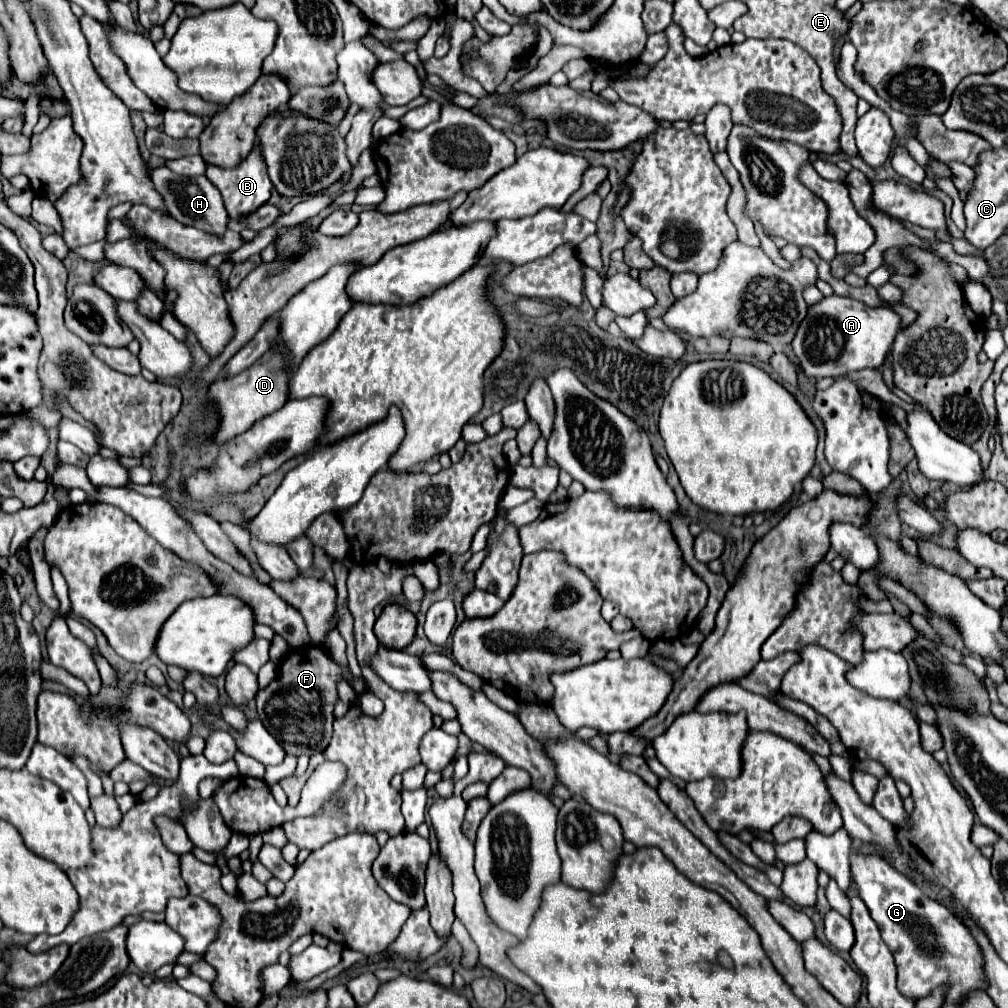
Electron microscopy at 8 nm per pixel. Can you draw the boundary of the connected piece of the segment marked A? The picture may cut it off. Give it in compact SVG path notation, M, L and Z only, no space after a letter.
M828 296L808 308L792 340L792 350L808 378L836 378L864 368L880 368L896 334L900 318L890 306L870 308L844 296Z

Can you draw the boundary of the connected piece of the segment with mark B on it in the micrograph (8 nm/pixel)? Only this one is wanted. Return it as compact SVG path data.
M258 146L250 152L250 156L236 168L224 170L218 166L208 166L206 170L206 178L220 190L222 198L224 198L224 206L230 214L230 218L242 218L248 216L252 212L256 212L262 204L266 204L270 200L270 192L272 192L272 182L266 174L266 164L262 164L262 154L258 152Z

